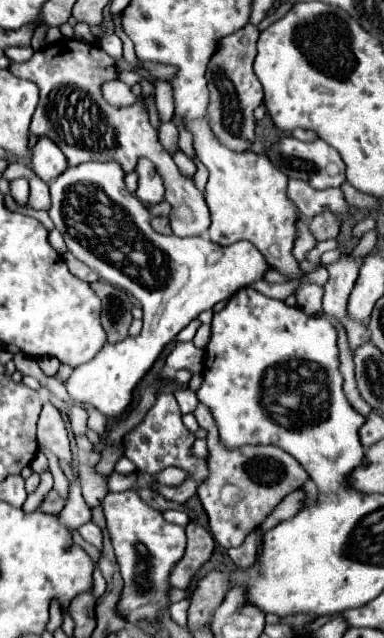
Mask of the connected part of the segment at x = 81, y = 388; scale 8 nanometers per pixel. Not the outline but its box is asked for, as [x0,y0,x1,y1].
[49,162,269,418]

